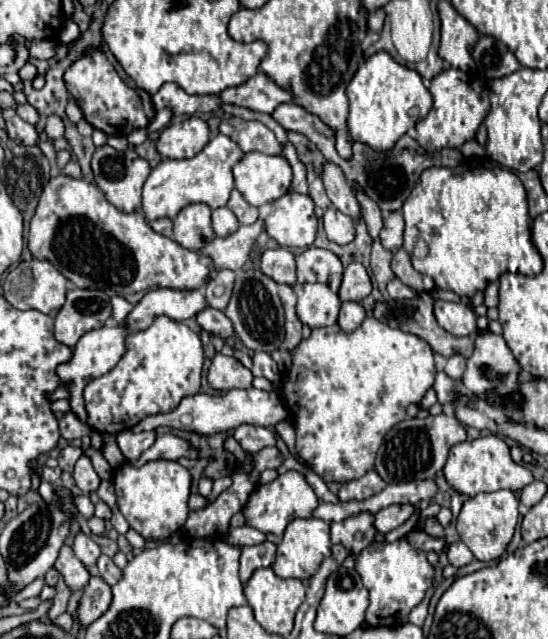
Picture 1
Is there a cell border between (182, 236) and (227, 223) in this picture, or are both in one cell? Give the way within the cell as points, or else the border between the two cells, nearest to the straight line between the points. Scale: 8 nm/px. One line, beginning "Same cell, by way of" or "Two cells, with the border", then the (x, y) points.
Two cells, with the border (213, 210), (211, 216), (212, 227), (214, 233), (217, 236)

